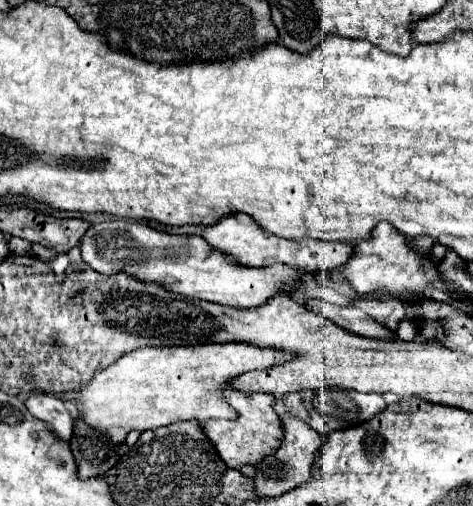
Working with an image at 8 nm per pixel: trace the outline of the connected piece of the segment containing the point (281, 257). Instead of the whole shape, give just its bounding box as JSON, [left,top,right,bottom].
[148,215,352,273]

